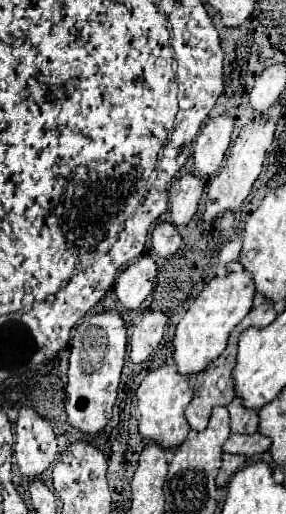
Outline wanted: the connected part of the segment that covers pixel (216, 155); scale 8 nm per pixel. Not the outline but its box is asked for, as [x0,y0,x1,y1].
[193,115,233,177]

